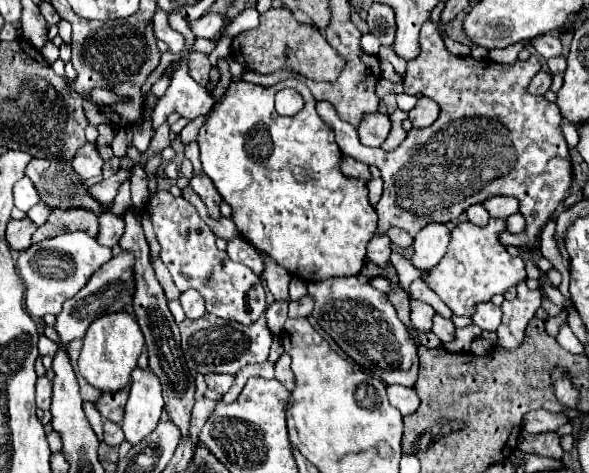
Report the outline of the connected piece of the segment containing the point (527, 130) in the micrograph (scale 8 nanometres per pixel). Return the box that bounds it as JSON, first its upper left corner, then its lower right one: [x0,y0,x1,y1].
[316,20,572,248]

